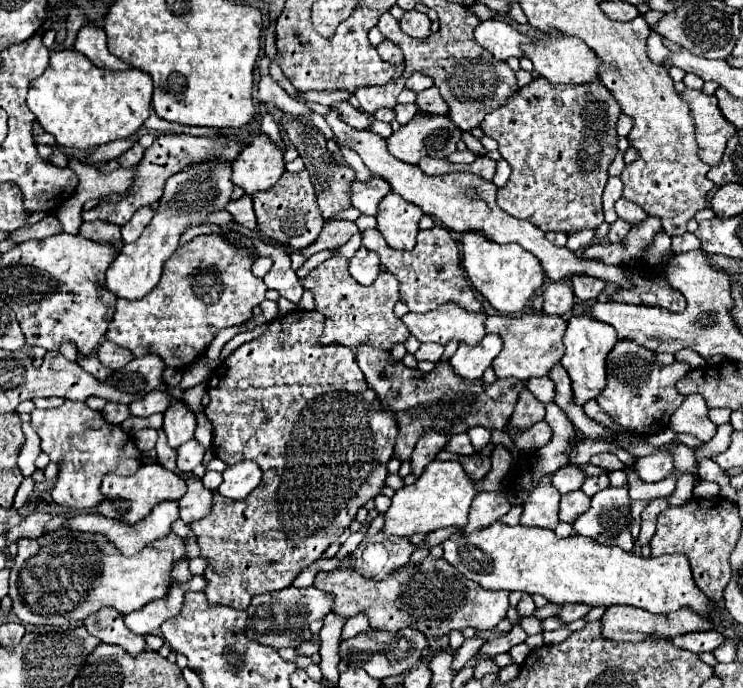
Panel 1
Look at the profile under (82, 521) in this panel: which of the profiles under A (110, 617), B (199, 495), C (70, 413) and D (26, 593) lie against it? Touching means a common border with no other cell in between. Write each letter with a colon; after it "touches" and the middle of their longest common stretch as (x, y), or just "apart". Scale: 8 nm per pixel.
A: apart
B: touches (178, 509)
C: touches (83, 511)
D: touches (111, 543)

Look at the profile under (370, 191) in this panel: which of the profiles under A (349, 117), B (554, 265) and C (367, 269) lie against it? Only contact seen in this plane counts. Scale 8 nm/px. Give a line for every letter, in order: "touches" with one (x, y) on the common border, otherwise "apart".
A: apart
B: touches (383, 179)
C: apart

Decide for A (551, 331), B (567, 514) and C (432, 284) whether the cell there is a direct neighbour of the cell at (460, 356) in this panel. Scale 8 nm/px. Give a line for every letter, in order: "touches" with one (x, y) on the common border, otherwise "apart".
A: touches (501, 345)
B: apart
C: apart

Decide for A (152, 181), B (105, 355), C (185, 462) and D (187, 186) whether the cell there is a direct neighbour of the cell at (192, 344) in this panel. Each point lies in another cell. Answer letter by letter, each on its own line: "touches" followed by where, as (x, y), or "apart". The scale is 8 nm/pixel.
A: apart
B: touches (120, 345)
C: apart
D: touches (155, 285)

